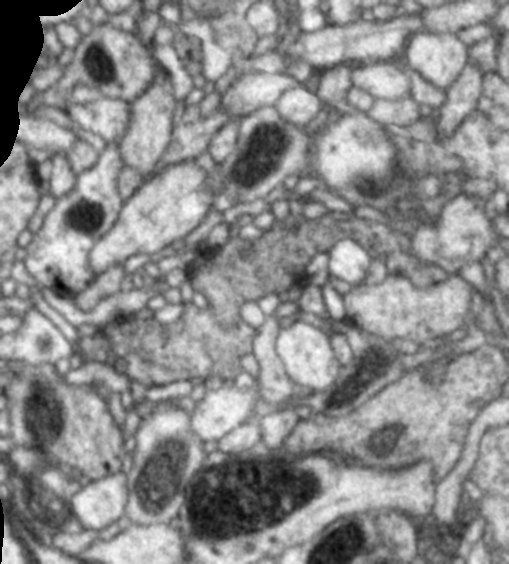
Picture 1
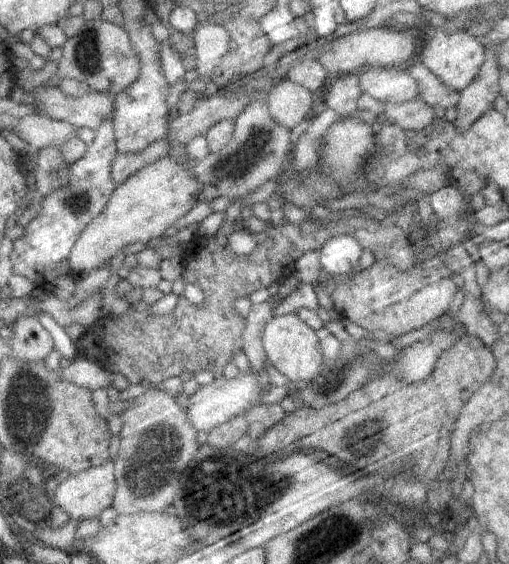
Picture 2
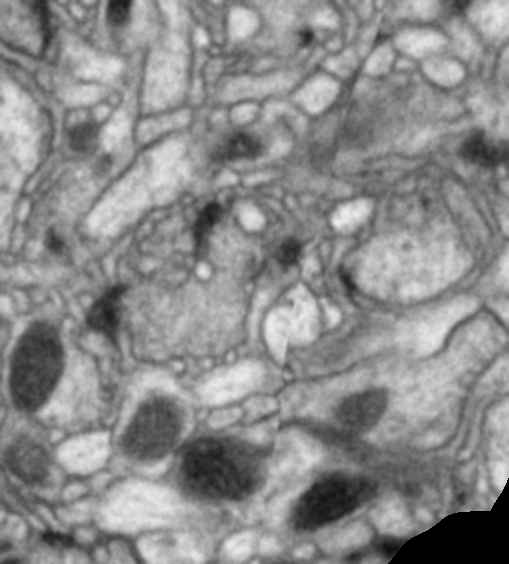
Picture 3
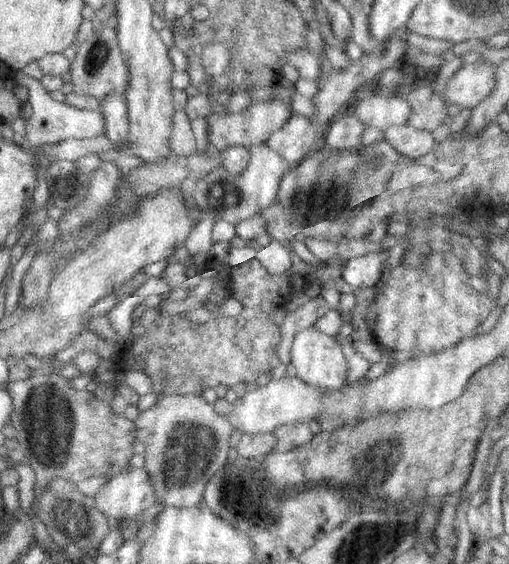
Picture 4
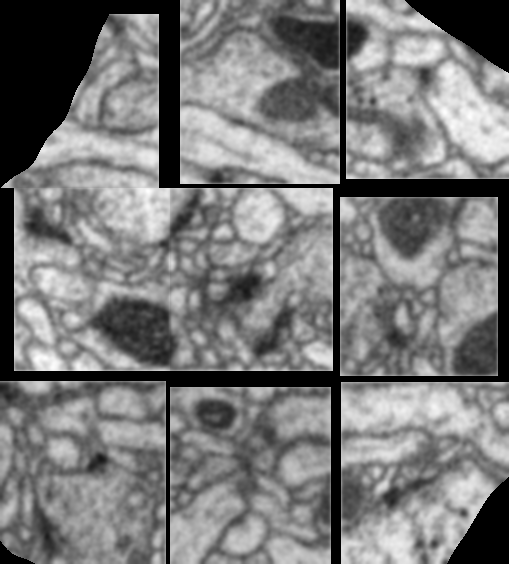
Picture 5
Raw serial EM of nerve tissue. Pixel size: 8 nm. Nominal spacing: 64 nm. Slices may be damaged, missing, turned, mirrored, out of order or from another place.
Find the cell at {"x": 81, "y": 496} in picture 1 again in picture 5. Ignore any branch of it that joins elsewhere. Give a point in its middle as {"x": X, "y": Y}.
{"x": 475, "y": 219}

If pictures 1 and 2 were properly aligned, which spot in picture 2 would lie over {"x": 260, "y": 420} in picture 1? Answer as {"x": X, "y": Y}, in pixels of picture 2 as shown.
{"x": 246, "y": 414}

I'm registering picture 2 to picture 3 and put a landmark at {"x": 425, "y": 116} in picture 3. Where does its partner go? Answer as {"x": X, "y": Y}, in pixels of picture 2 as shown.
{"x": 395, "y": 154}

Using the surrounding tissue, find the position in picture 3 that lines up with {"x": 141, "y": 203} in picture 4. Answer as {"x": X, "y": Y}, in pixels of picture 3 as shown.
{"x": 147, "y": 151}

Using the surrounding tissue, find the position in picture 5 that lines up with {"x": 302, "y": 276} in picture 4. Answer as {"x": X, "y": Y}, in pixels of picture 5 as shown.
{"x": 214, "y": 291}

